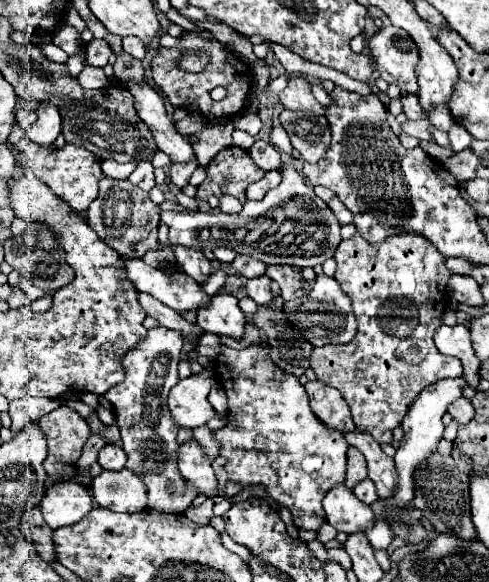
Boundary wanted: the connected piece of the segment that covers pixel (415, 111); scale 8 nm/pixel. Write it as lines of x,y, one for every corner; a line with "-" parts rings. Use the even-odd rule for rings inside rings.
405,95
403,99
401,99
401,103
403,103
403,113
407,115
407,119
411,119
411,121
417,121
417,119
423,119
423,109
421,109
421,105
419,105
419,99
417,99
417,95

